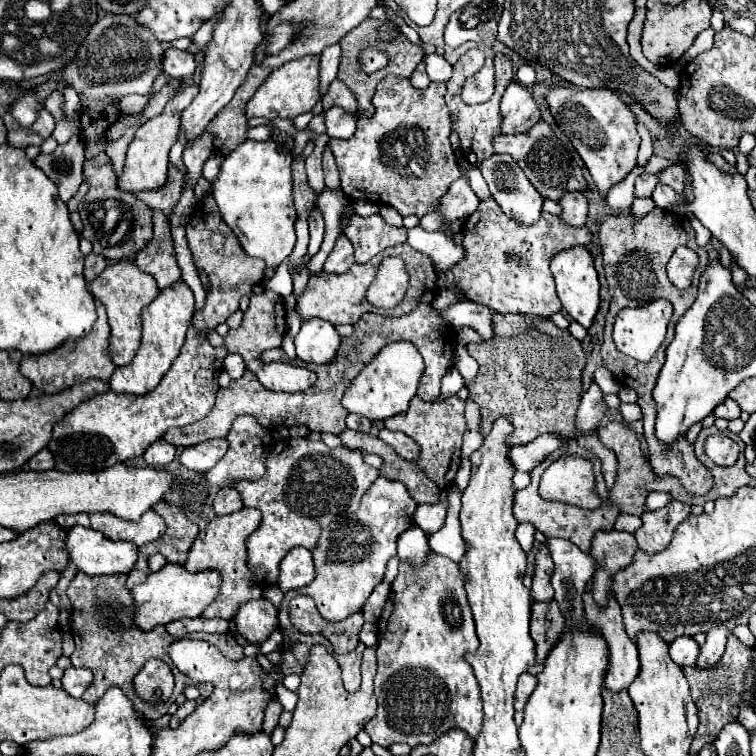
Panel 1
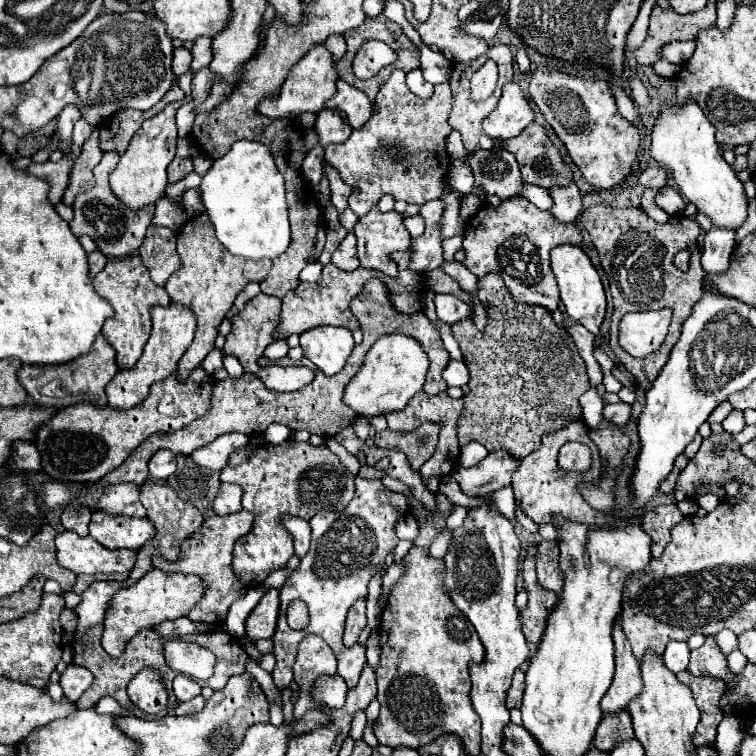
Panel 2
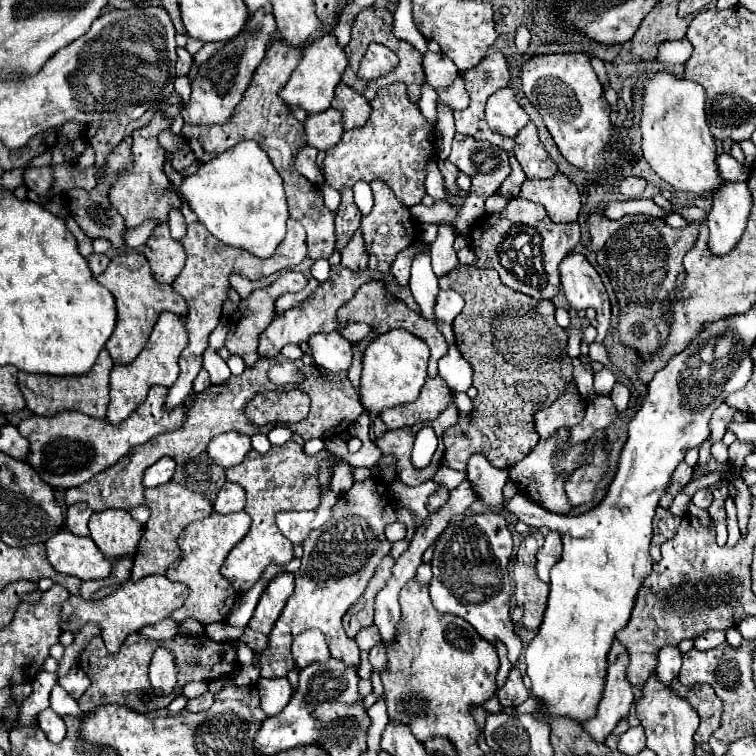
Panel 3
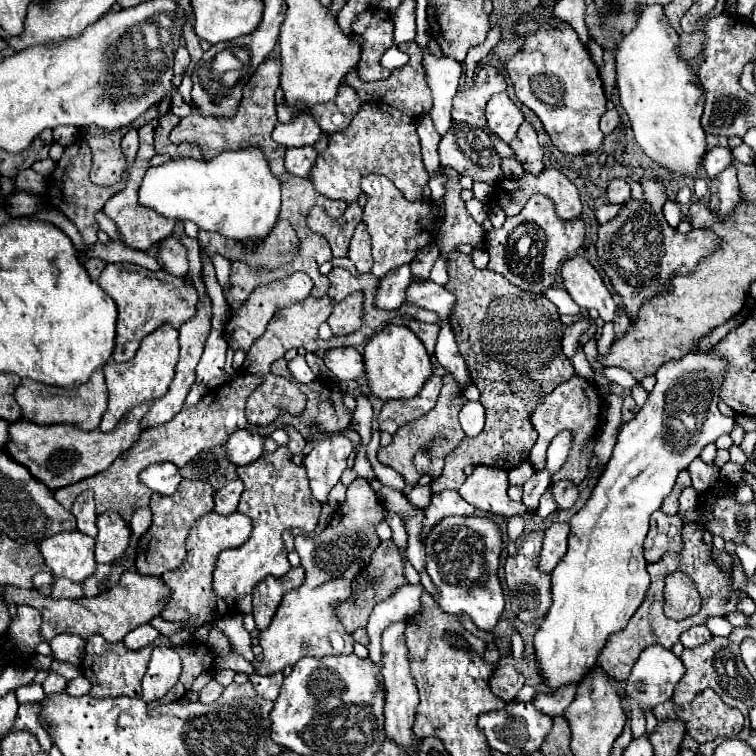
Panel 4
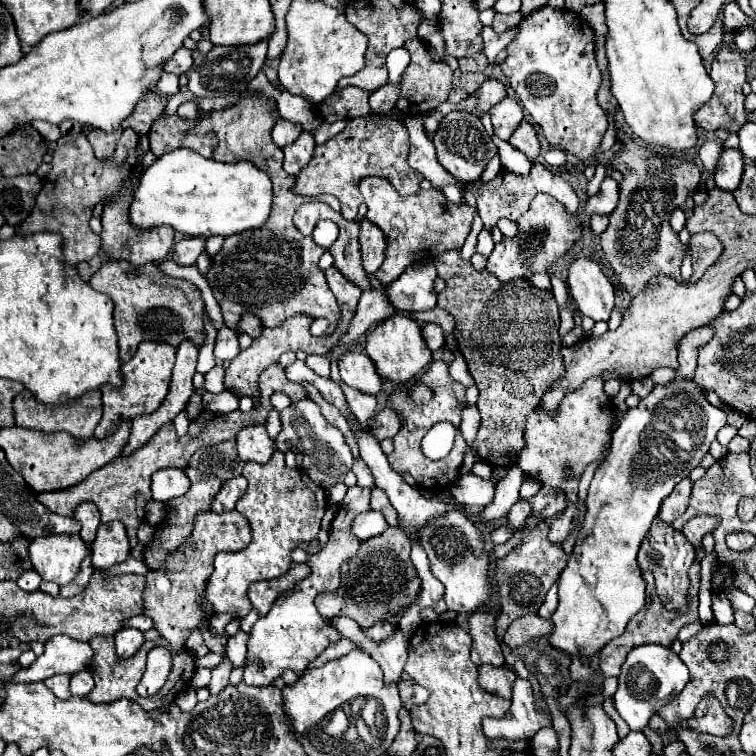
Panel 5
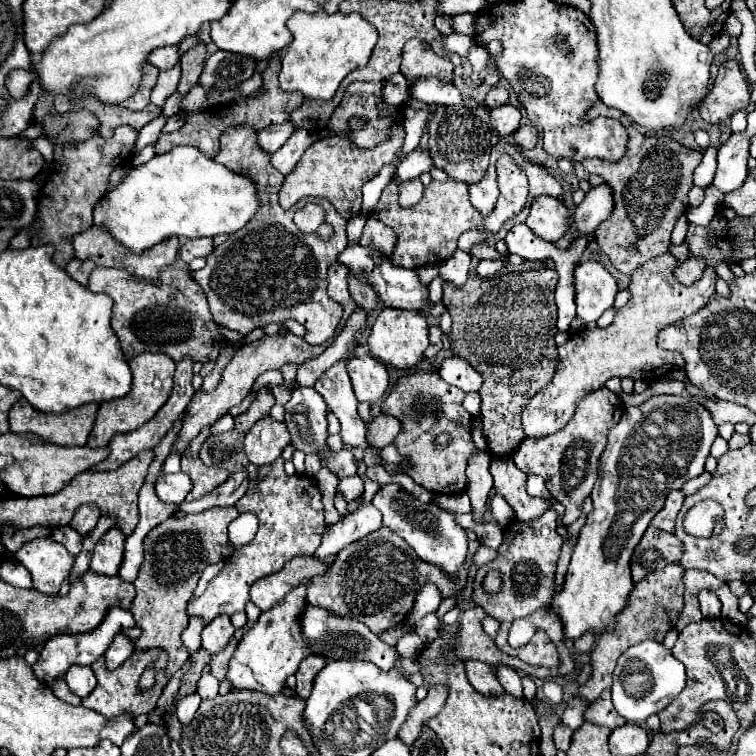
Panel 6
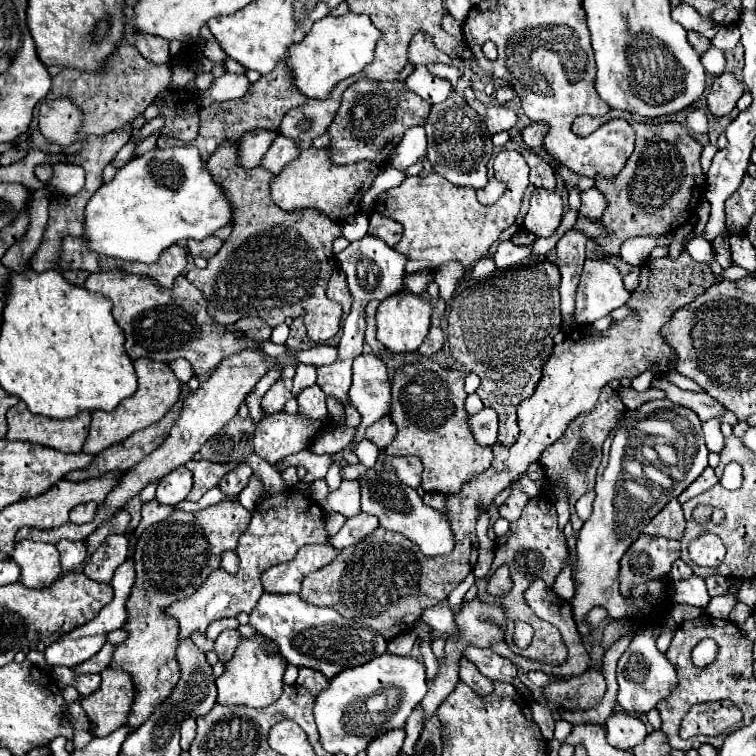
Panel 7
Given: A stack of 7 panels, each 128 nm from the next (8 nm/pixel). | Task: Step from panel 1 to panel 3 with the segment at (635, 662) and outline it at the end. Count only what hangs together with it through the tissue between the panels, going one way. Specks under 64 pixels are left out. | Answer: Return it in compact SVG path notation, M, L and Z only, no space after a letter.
M614 640L610 648L606 664L606 684L602 700L596 708L596 716L588 718L586 722L580 722L582 728L590 734L590 738L600 746L604 744L606 736L618 726L618 722L628 716L630 704L634 702L632 686L624 674L628 666L628 652L618 640Z

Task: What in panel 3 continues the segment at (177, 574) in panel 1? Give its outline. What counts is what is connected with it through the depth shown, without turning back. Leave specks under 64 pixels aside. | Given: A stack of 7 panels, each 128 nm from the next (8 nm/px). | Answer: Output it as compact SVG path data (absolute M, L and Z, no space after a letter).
M146 576L144 580L126 580L120 584L118 590L112 594L100 598L100 600L84 600L80 596L70 596L68 602L62 604L60 622L66 624L66 632L78 634L82 626L94 622L100 626L100 636L104 638L104 644L108 652L118 652L126 636L132 632L138 632L138 628L156 624L164 618L168 618L176 608L182 606L184 598L188 596L188 588L180 582L170 582L166 576Z

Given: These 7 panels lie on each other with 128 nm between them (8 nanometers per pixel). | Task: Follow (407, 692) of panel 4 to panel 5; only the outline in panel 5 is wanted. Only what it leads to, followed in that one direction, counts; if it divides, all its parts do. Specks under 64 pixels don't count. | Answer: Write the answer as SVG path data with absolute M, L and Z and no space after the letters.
M396 632L392 638L382 642L366 640L362 650L368 652L384 670L386 682L400 682L406 658L408 658L408 636L404 632Z

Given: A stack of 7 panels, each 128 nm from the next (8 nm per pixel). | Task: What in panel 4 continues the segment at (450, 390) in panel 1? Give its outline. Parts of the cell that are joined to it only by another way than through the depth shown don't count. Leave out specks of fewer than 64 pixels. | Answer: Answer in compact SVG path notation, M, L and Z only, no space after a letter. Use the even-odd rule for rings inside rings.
M412 278L412 282L406 288L406 302L424 310L432 310L440 314L444 322L448 322L448 316L454 306L454 296L446 288L434 284L432 280ZM452 328L450 330L440 330L434 356L436 356L438 364L442 368L446 368L460 382L462 388L472 384L472 380L468 376L468 368L464 364L464 358L460 356L460 352L456 348L456 340L454 340L454 334L452 334Z

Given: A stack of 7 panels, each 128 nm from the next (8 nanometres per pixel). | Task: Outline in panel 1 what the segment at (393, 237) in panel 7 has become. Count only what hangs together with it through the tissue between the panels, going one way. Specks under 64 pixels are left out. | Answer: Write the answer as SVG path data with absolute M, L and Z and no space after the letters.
M340 234L336 240L334 250L330 252L324 270L332 272L332 274L342 274L346 270L350 270L350 266L354 264L354 250L352 250L352 242L348 240L348 236Z

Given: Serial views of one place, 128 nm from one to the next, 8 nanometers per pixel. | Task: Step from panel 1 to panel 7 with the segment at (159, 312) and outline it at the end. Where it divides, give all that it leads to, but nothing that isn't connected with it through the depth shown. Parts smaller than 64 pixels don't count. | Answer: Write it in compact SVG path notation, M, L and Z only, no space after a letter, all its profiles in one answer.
M144 358L144 360L136 360L134 368L136 368L136 376L138 376L138 390L136 390L136 394L126 398L112 412L104 412L104 410L94 410L92 412L90 434L88 434L88 440L86 440L84 448L82 448L84 454L96 456L102 450L106 450L108 446L126 440L134 432L144 430L144 428L156 424L178 402L178 398L180 398L180 380L172 374L168 364L152 362L152 360Z

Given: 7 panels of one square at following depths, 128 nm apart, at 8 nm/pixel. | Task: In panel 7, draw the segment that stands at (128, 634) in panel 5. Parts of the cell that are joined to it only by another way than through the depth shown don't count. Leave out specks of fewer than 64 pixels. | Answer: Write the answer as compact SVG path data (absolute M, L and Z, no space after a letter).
M106 642L104 648L92 656L92 660L86 660L84 664L78 664L74 670L74 674L90 674L90 672L102 672L104 668L108 668L110 660L112 660L112 652L114 652L114 644Z

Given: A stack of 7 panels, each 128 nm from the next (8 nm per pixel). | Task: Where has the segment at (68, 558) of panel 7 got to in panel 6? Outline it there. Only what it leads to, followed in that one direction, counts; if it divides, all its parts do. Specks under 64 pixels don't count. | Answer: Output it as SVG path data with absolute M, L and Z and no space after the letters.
M62 526L62 528L54 528L52 532L52 540L56 540L58 544L62 544L70 554L78 554L80 552L80 546L82 546L82 536L72 530L70 526Z

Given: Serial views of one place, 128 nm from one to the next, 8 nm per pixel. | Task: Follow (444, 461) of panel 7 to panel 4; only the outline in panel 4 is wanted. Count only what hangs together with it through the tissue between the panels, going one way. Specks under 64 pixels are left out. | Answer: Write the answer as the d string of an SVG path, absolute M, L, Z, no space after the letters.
M448 374L442 376L442 382L444 382L444 386L442 386L442 392L440 392L440 396L438 396L436 406L434 406L426 416L422 416L422 418L418 418L418 420L414 420L414 422L408 422L406 426L402 426L402 428L394 434L394 440L392 440L386 448L380 448L380 452L378 452L378 460L380 460L384 466L394 468L408 484L416 484L418 478L422 476L422 472L418 472L416 466L414 466L414 456L416 456L416 452L424 450L424 448L428 446L428 442L432 442L432 446L430 446L430 454L428 454L428 456L430 456L430 468L428 468L426 474L428 474L432 480L436 480L436 478L442 474L446 456L448 456L452 450L456 450L458 444L460 444L460 440L464 440L464 436L466 436L466 434L462 432L462 428L460 428L460 422L458 422L458 412L460 412L462 404L466 402L466 398L464 398L464 394L462 394L462 388L460 388L460 384L456 384L456 380L452 380L452 376L448 376Z

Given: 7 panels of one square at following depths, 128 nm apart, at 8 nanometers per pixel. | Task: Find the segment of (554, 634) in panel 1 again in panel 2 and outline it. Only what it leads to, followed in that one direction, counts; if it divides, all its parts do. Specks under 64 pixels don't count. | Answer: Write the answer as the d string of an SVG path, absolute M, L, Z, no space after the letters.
M530 544L526 548L526 558L522 562L522 576L524 576L524 588L528 592L528 604L526 610L520 614L522 620L522 632L526 640L538 644L540 636L546 628L546 616L558 602L558 594L548 592L546 588L540 588L534 562L536 562L536 544Z

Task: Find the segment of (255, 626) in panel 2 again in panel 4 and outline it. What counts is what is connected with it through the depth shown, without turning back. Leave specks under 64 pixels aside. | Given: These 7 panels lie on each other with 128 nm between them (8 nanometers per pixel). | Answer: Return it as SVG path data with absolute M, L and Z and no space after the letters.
M296 566L292 568L286 576L282 578L264 578L260 584L256 584L256 590L252 590L252 606L254 606L254 620L256 620L256 626L258 630L264 630L264 626L270 624L278 604L280 604L280 598L298 588L300 584L304 582L304 568L302 566Z

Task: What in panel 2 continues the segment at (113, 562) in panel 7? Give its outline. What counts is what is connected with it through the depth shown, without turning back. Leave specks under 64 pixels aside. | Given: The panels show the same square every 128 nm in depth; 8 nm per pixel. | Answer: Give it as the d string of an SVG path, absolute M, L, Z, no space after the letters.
M94 512L90 520L90 536L110 550L140 550L154 536L154 526L148 518L108 516L104 512Z

